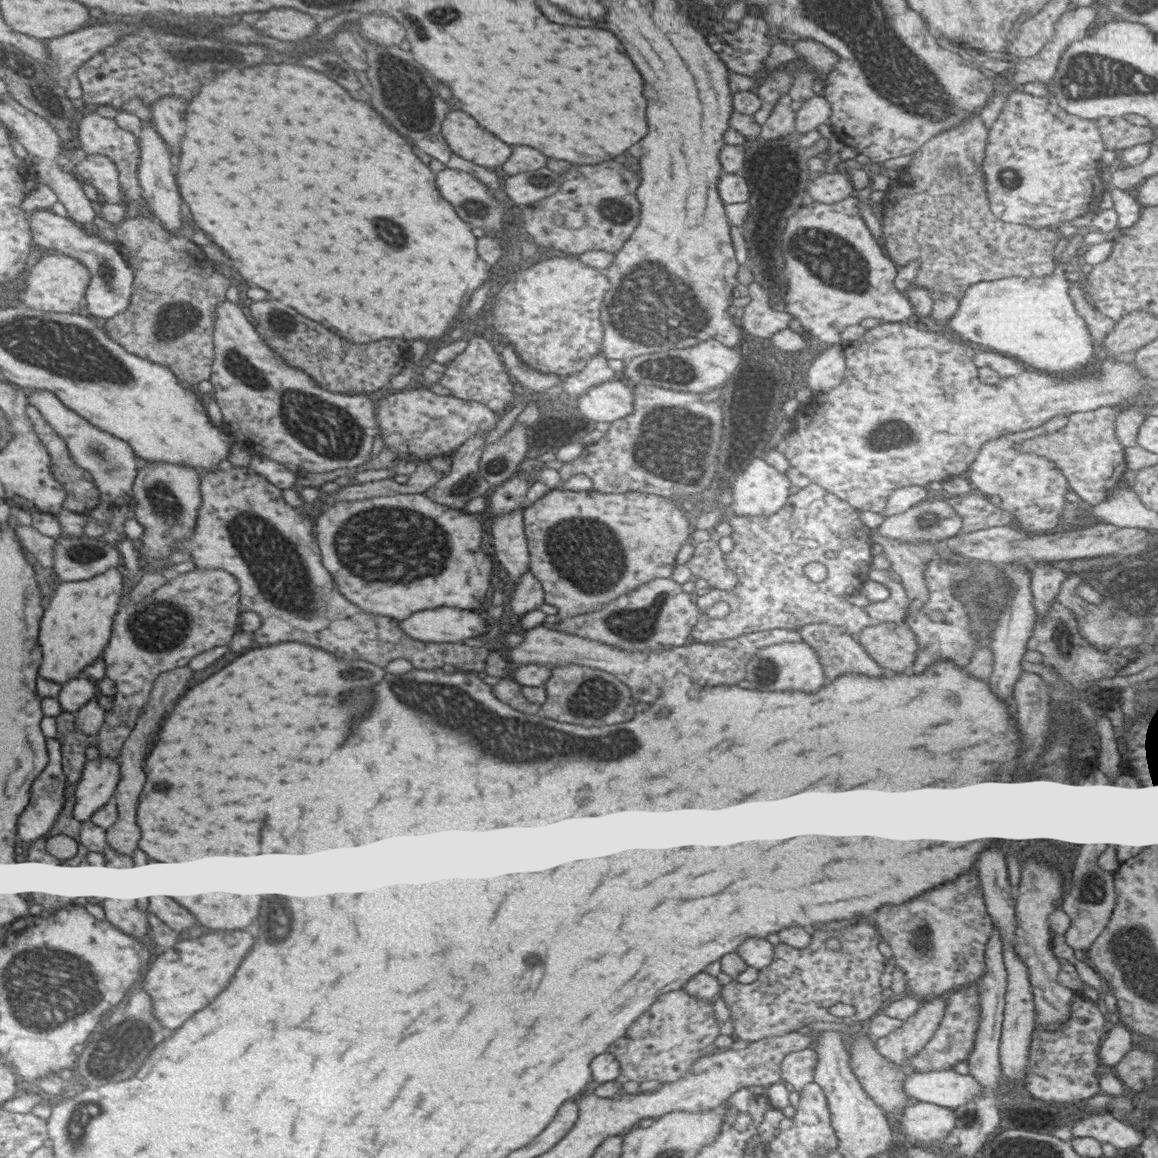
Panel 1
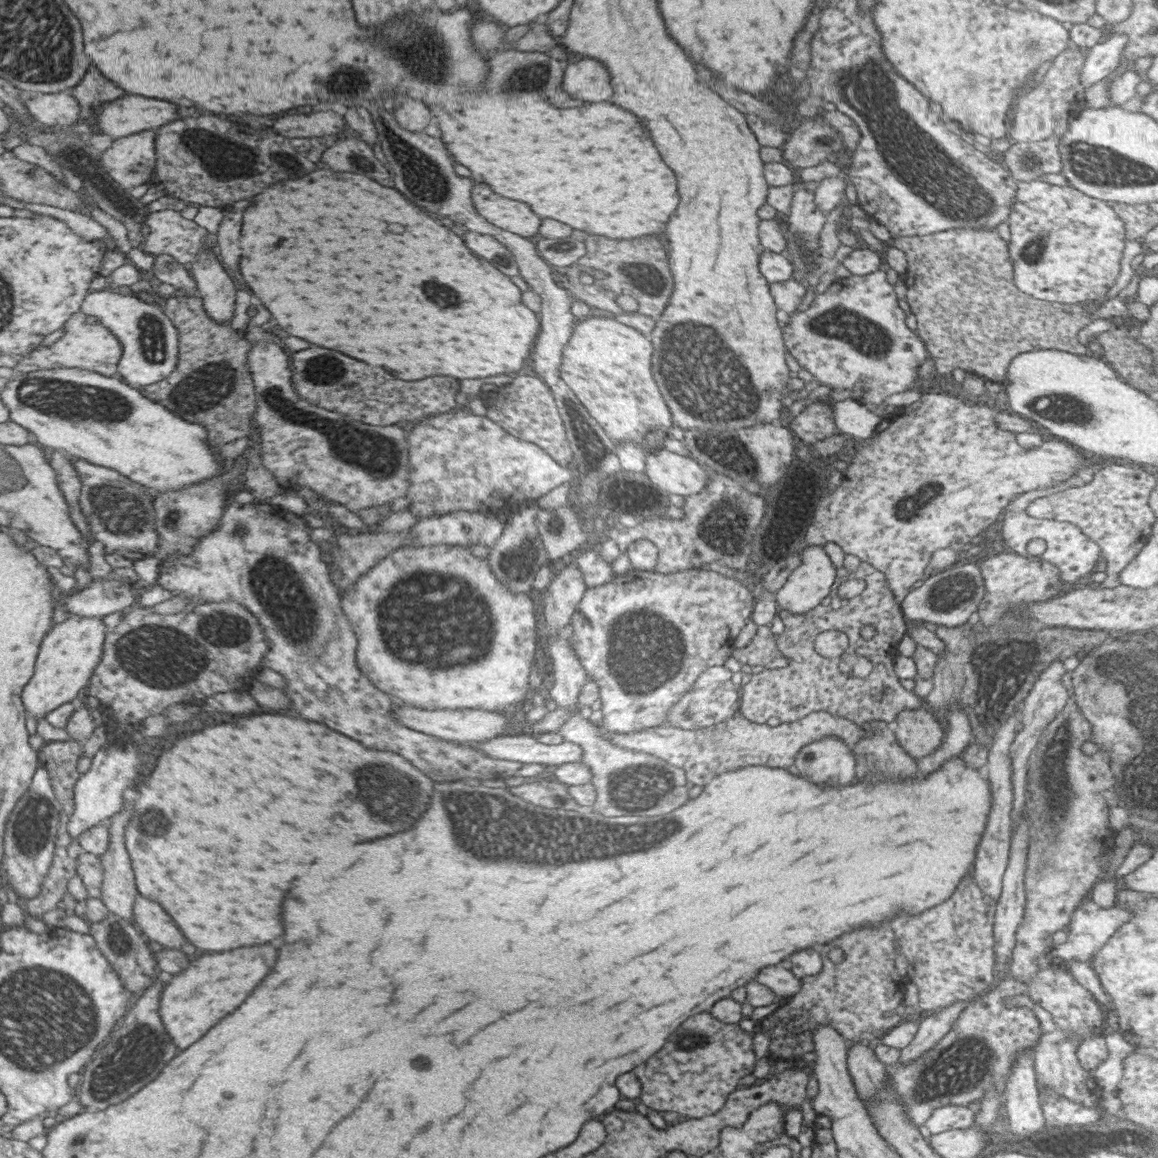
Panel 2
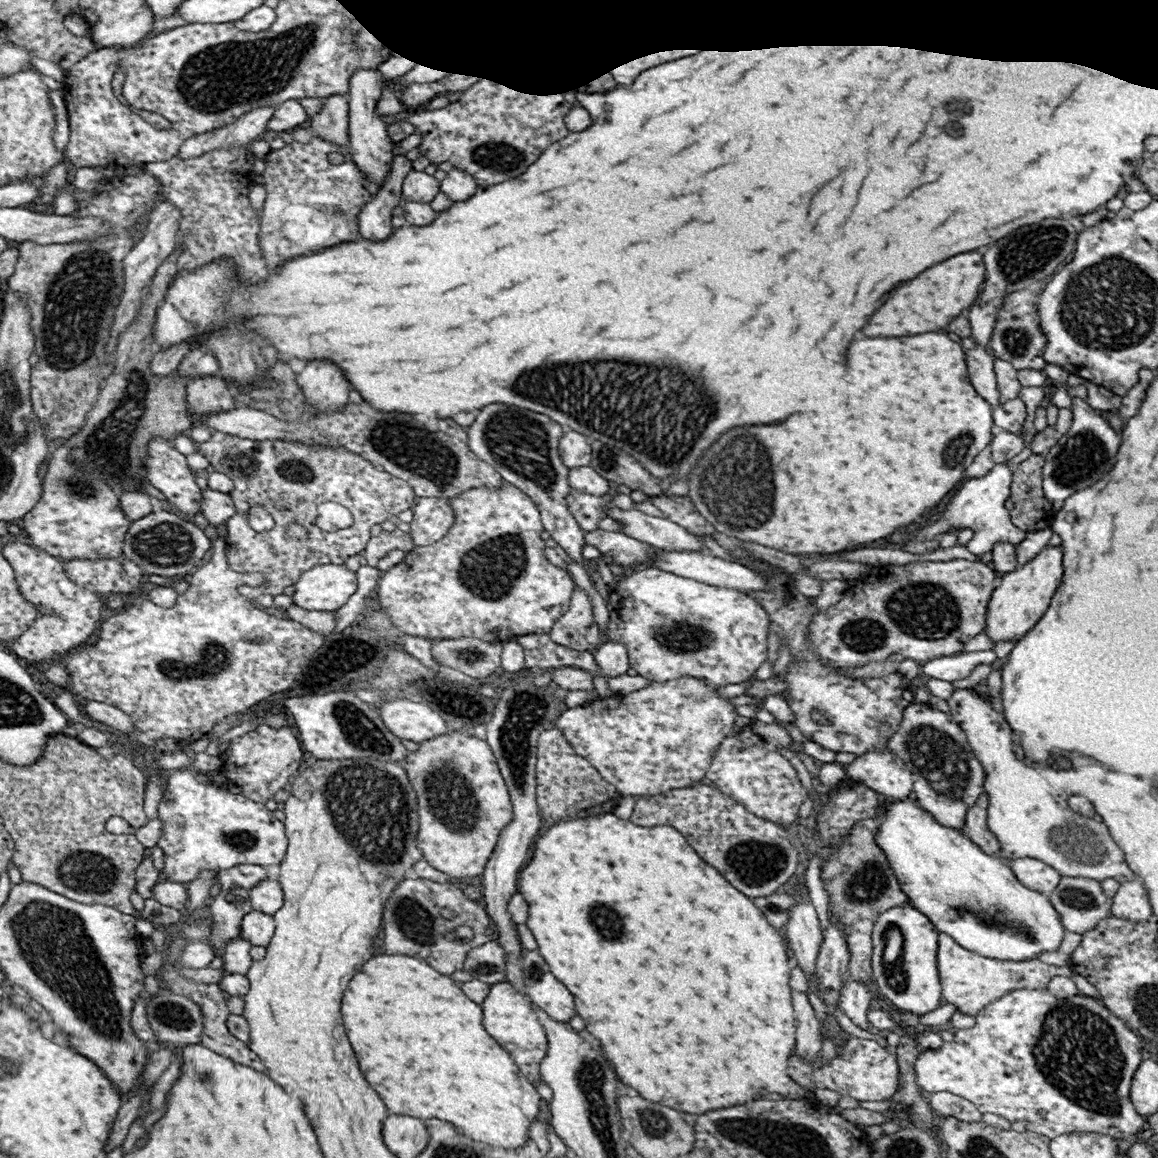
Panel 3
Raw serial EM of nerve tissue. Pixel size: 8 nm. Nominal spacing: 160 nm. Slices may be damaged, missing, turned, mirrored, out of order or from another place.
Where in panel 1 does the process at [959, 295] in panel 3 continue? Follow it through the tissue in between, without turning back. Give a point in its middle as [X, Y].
[185, 981]

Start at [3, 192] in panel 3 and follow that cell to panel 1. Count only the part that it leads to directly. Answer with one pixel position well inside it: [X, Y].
[1090, 898]

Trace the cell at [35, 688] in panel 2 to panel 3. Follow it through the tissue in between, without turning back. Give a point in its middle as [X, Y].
[1013, 607]

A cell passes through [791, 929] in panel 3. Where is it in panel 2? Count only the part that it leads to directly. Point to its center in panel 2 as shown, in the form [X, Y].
[316, 449]

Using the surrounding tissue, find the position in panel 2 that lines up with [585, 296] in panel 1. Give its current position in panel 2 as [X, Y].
[635, 355]

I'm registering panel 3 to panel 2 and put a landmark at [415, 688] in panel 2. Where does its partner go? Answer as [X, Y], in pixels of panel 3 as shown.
[701, 590]

